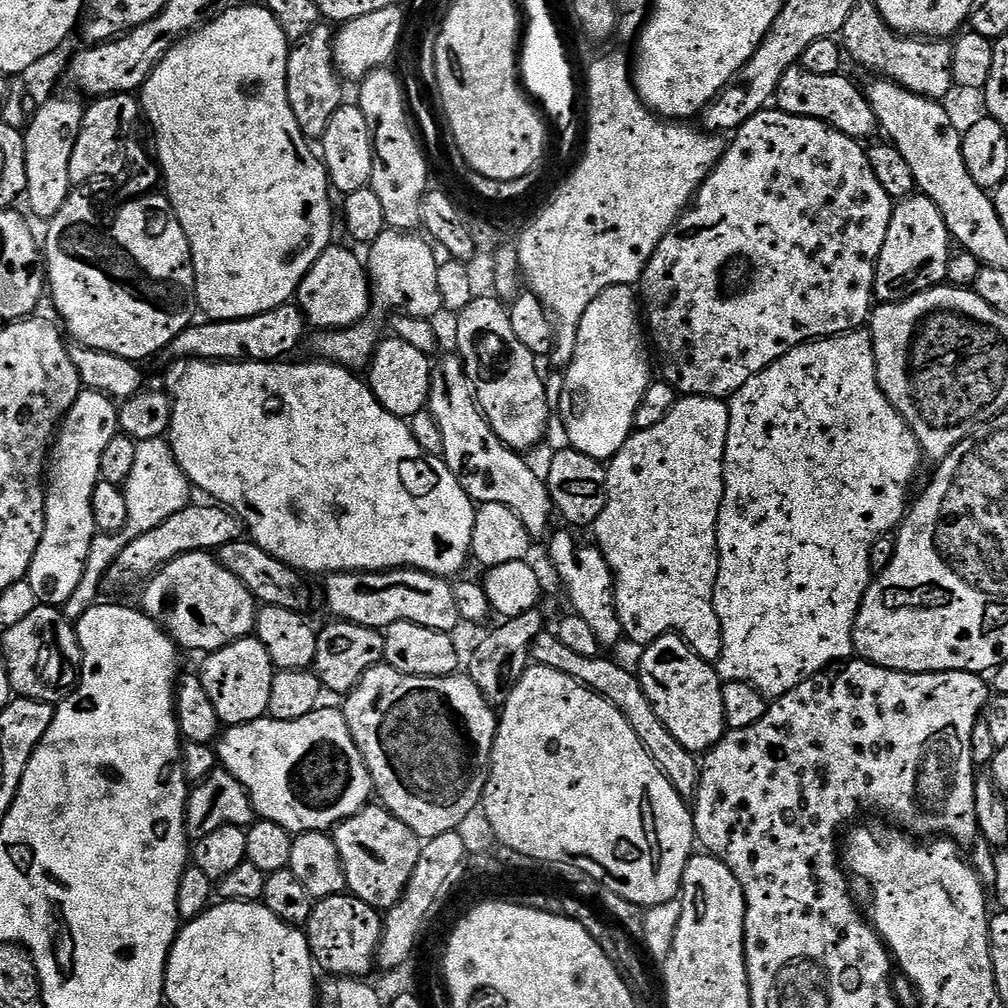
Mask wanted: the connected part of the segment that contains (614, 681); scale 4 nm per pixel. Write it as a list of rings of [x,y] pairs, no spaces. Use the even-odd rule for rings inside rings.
[[[545,630],[542,634],[538,634],[538,638],[532,644],[531,659],[562,674],[570,674],[570,678],[585,684],[591,692],[596,692],[602,698],[609,700],[624,715],[626,722],[630,722],[634,734],[638,734],[638,742],[646,746],[646,750],[654,758],[662,774],[666,774],[674,790],[678,790],[678,794],[685,798],[695,797],[696,788],[700,785],[700,764],[697,757],[690,750],[686,750],[686,746],[682,746],[682,742],[678,742],[678,738],[674,738],[670,730],[666,730],[650,698],[646,698],[646,690],[642,690],[639,675],[633,669],[631,672],[630,669],[607,660],[606,656],[601,654],[594,658],[586,658],[586,654],[574,654],[574,650],[570,650],[570,646],[560,641],[555,631]]]

